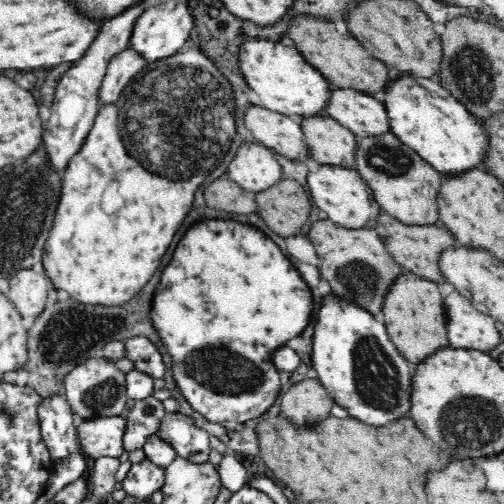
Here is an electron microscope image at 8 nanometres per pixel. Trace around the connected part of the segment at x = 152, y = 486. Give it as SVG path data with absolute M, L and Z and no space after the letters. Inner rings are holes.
M145 458L139 463L132 464L122 481L124 498L130 496L136 500L148 499L156 490L162 489L164 480L164 469Z

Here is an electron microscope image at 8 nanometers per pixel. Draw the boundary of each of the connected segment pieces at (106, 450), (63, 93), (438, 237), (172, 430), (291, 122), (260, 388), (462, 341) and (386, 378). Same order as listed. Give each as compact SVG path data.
M121 415L78 420L77 435L82 452L93 458L98 456L118 458L123 451L123 438L127 424L127 418Z
M143 5L124 12L119 17L100 24L98 34L88 50L74 62L58 81L54 102L51 106L48 131L43 142L49 148L49 156L58 170L64 171L71 156L80 152L99 113L98 92L110 61L128 49L134 20L143 12Z
M380 212L376 216L374 230L385 245L385 250L404 270L417 273L436 283L444 282L436 258L438 258L438 252L456 241L439 223L406 225L394 219L390 214Z
M166 413L161 422L163 440L168 441L181 456L194 464L206 464L210 460L210 433L196 427L192 419L180 413Z
M250 102L238 117L260 144L275 149L287 158L307 160L297 119Z
M206 218L206 220L192 224L184 232L184 236L180 238L180 242L176 244L176 248L172 252L170 264L162 272L160 282L168 284L168 286L166 286L166 290L160 292L160 296L152 298L152 310L149 312L150 323L152 323L152 327L154 327L154 331L156 331L166 353L170 355L170 369L167 370L167 373L172 375L172 382L176 385L176 389L180 391L180 394L192 409L210 422L221 423L226 420L242 423L250 420L250 418L257 420L274 404L274 400L278 399L278 392L281 390L279 370L276 370L276 367L272 364L271 354L294 336L301 336L308 326L313 309L312 293L308 290L309 287L300 278L299 272L294 270L292 262L284 254L286 253L278 247L276 242L272 241L264 232L260 232L260 229L254 228L253 225L242 224L242 222L230 218L228 220Z
M458 291L444 296L442 302L446 337L452 347L489 352L502 342L495 325L497 320L474 308Z
M336 292L324 297L318 312L318 321L314 326L312 338L313 351L311 358L317 378L322 381L330 396L348 410L348 414L370 422L370 424L382 424L388 420L396 420L410 408L410 366L407 359L402 356L388 337L386 325L378 322L370 312L358 304L356 300L350 300L348 296L336 296Z

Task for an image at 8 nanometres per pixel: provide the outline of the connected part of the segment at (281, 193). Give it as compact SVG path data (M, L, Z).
M285 176L266 190L254 193L254 198L259 216L282 237L299 233L311 212L304 188L298 181Z

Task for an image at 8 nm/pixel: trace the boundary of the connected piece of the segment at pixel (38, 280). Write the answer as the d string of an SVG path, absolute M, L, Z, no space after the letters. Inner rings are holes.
M34 270L19 271L10 281L7 297L16 305L23 317L42 313L46 303L48 287L47 278Z

